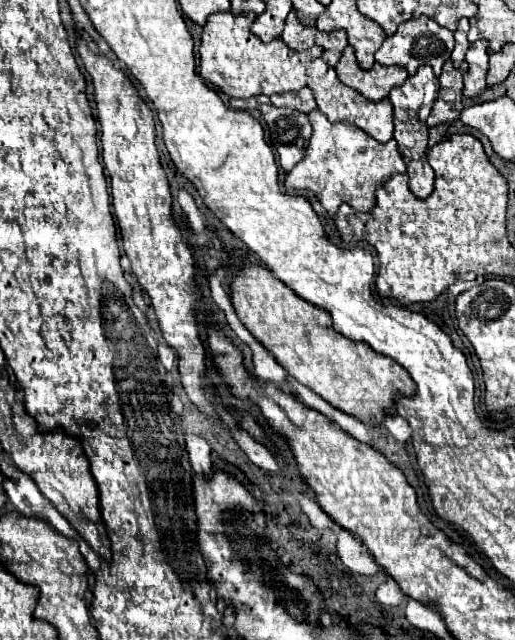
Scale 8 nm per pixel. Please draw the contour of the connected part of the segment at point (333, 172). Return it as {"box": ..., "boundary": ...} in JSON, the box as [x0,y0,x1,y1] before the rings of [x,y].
{"box":[287,109,407,213],"boundary":[[[319,109],[309,113],[309,121],[313,125],[309,149],[305,157],[287,173],[287,191],[311,189],[329,213],[335,213],[343,203],[353,205],[357,211],[371,211],[375,207],[375,189],[389,181],[393,175],[407,173],[395,139],[381,143],[369,137],[369,133],[357,125],[347,121],[331,123]]]}

